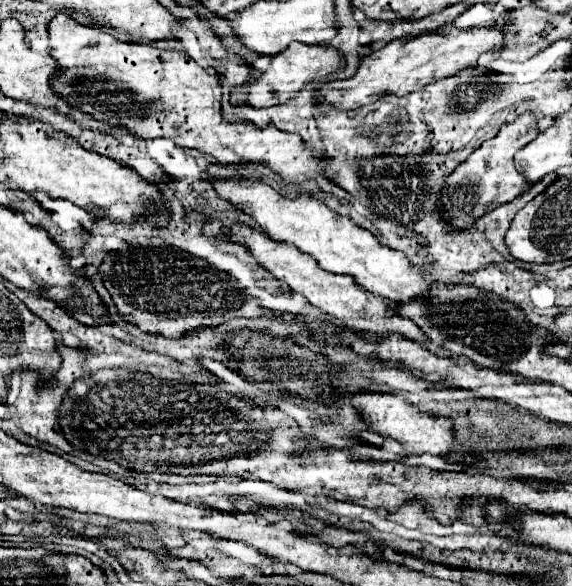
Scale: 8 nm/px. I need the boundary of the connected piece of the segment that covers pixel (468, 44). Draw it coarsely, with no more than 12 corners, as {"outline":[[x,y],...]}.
{"outline":[[505,30],[397,38],[319,86],[343,110],[405,96],[505,48]]}

